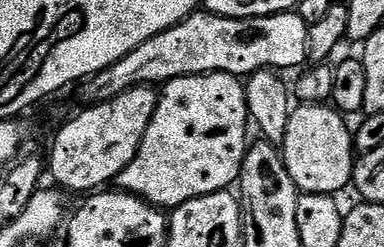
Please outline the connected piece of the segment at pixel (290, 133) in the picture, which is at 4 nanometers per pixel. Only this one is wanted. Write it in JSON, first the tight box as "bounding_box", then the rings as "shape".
{"bounding_box":[281,104,357,195],"shape":[[[300,104],[298,107],[292,108],[289,127],[285,131],[285,139],[281,146],[281,152],[285,167],[289,171],[293,183],[298,187],[300,194],[329,193],[339,195],[339,192],[346,185],[348,188],[352,184],[357,154],[353,140],[353,129],[352,126],[347,126],[347,121],[348,118],[330,104]]]}

